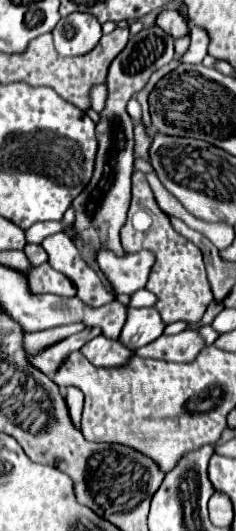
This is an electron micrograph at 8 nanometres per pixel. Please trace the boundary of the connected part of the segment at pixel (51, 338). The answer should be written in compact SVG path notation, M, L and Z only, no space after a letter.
M72 323L72 325L64 325L64 327L54 327L46 329L46 331L38 331L38 333L26 333L24 335L24 347L26 353L30 351L32 355L42 353L46 347L56 345L56 341L62 341L66 337L70 337L72 333L82 331L84 325L82 323Z

